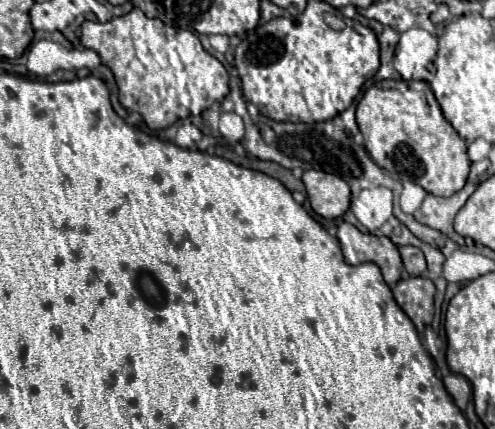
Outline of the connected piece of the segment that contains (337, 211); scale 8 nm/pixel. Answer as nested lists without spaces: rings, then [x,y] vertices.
[[[312,169],[304,171],[302,181],[306,185],[310,205],[318,215],[326,219],[338,219],[350,207],[350,187],[344,179]]]

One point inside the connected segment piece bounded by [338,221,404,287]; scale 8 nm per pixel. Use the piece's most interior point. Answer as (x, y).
(358, 247)

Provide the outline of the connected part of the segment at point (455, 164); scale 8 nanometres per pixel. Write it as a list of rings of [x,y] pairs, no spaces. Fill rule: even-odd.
[[[384,79],[374,83],[356,107],[356,123],[370,157],[394,179],[418,183],[428,193],[440,197],[450,197],[464,187],[470,171],[466,141],[444,119],[426,81]]]

